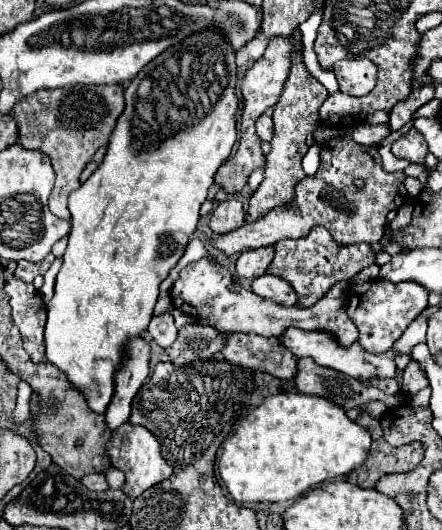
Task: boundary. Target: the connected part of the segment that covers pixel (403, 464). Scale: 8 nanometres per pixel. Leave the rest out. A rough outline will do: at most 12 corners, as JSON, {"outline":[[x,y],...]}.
{"outline":[[369,414],[369,462],[347,476],[351,484],[375,488],[383,476],[411,472],[421,464],[421,442],[393,448]]}

